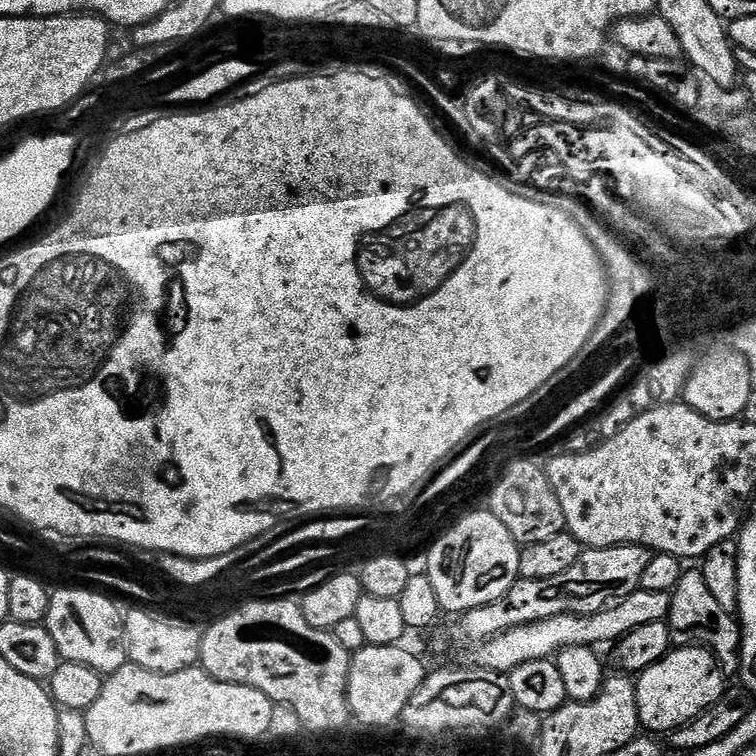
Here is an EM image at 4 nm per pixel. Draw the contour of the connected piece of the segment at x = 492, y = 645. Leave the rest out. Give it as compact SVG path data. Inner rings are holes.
M638 590L630 594L619 604L611 608L604 608L601 612L595 612L589 616L555 616L539 620L534 624L527 624L522 628L512 628L509 632L503 632L495 636L486 645L488 651L487 667L493 672L512 672L518 666L522 666L531 660L547 660L555 657L561 648L573 648L574 646L601 646L611 645L620 641L623 636L638 630L638 626L647 626L650 622L668 619L671 595L666 592L645 592Z

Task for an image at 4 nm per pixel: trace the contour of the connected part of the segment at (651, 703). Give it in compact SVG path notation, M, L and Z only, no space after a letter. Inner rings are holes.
M703 646L673 647L661 660L654 662L654 666L635 677L641 725L652 734L671 734L691 724L692 720L723 698L726 691L724 679L725 673L709 649Z

